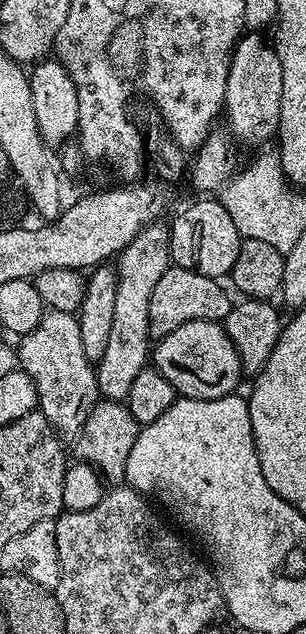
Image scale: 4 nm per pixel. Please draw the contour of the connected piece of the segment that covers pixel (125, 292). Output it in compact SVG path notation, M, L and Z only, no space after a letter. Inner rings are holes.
M161 223L146 225L144 231L135 235L131 244L122 249L115 261L117 270L117 294L115 316L111 322L111 335L103 350L103 359L95 362L97 370L97 392L106 401L124 402L135 384L139 371L151 361L151 338L149 316L151 315L151 291L155 283L171 268L169 255L169 231Z

